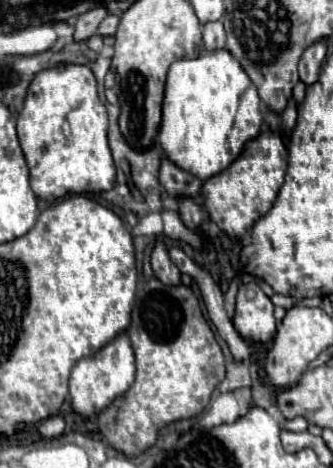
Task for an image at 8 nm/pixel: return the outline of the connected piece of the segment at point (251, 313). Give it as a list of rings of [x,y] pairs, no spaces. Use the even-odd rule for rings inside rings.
[[[257,282],[241,284],[235,308],[235,328],[243,338],[269,342],[275,334],[273,302],[265,296]]]

